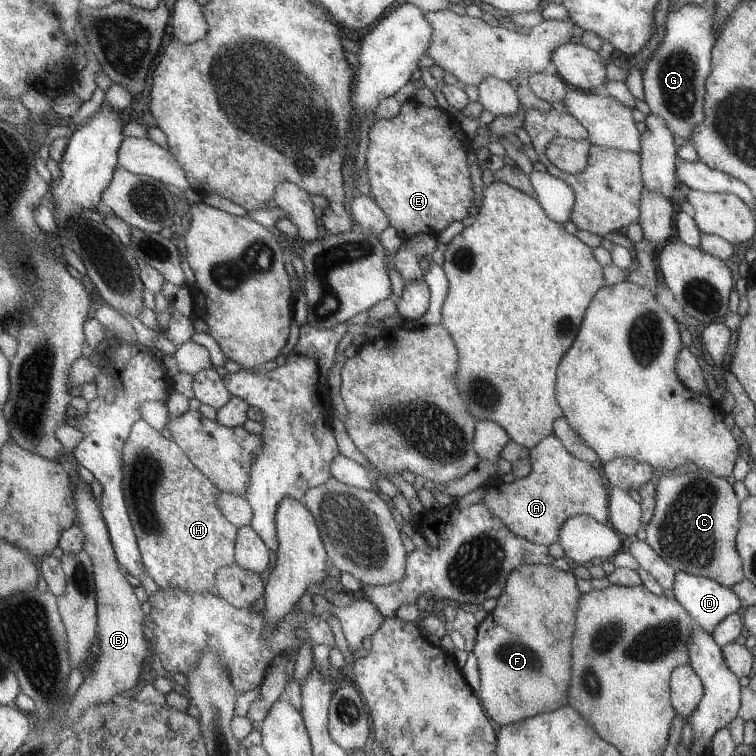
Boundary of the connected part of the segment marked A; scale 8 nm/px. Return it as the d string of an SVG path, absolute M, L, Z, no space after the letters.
M550 434L540 445L531 449L530 459L532 472L526 478L517 478L508 484L497 474L481 485L484 488L481 502L484 502L514 534L549 547L560 540L562 525L570 517L586 515L597 519L598 522L608 523L608 496L604 478L598 470L594 470L593 464L574 458L555 434Z

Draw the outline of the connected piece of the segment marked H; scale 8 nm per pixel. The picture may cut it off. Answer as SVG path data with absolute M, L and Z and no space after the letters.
M138 419L134 422L130 430L129 440L126 441L124 452L124 467L125 467L125 499L129 507L129 515L133 521L133 526L136 528L137 543L141 549L141 558L144 560L145 568L148 574L155 580L160 588L182 588L188 590L192 594L212 594L217 593L217 574L226 566L234 565L236 561L236 546L237 533L240 532L233 522L230 522L220 507L221 490L206 478L205 474L190 462L190 457L182 450L182 447L174 442L174 439L166 438L162 435L162 431L156 430L154 426L150 426L144 419Z

